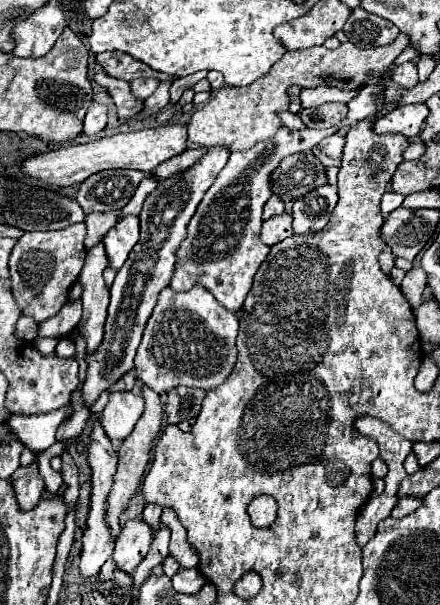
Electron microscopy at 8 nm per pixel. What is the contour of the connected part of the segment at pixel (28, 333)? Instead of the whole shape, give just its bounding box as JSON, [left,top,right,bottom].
[16,316,38,342]

